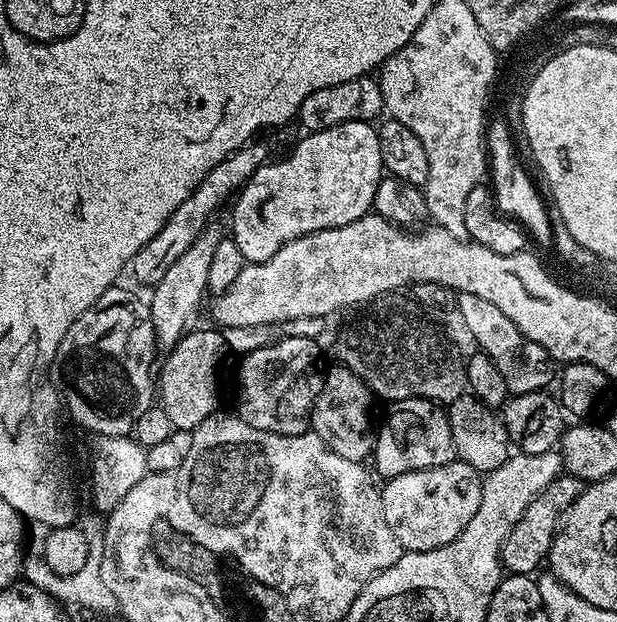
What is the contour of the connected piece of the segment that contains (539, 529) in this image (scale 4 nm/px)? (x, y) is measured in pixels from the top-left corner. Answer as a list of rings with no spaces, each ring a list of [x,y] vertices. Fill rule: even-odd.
[[[561,474],[546,491],[534,498],[534,502],[530,502],[530,506],[526,506],[522,518],[500,545],[500,562],[509,573],[526,576],[535,573],[535,568],[547,561],[548,551],[551,550],[554,538],[560,530],[565,512],[585,487],[586,484],[579,478]]]

